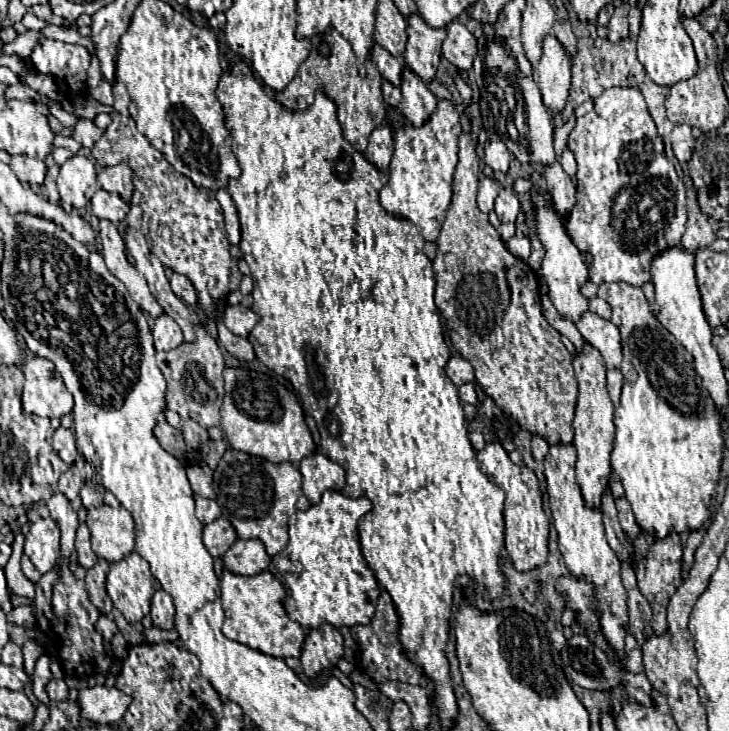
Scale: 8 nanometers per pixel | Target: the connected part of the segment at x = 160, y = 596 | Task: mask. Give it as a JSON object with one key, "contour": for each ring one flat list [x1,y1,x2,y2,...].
{"contour":[[161,588,155,592,151,600,151,618,153,626,161,630,173,630,173,618,175,618,175,606,171,596]]}

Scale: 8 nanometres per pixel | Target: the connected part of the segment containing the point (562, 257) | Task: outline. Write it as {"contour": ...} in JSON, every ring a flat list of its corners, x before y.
{"contour":[[533,192,531,194,531,200,537,206,537,214,535,214,537,234,541,238,541,244,545,246,545,258,543,258,541,268,539,268,537,274,541,278,545,278,545,282,549,286,549,298,551,298,553,306,559,310,561,316,565,316,565,318,569,318,573,322,577,322,579,316,585,310,595,310,601,318,609,318,611,316,611,308,609,308,609,304,605,300,601,300,601,298,587,300,579,292,579,282,585,282,587,280,587,262,589,262,589,256,581,254,575,248,575,244,569,240,569,234,565,232,565,226,563,226,563,216,557,214,551,208,551,202,549,202,549,196,547,194]]}

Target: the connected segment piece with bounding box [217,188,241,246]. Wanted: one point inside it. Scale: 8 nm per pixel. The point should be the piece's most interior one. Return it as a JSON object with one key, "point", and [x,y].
{"point":[229,211]}

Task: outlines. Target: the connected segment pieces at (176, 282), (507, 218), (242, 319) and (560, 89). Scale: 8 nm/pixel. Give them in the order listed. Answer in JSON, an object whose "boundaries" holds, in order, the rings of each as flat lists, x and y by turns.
{"boundaries":[[[173,272,173,276,171,276,171,290,173,290,173,294,177,298,181,298,187,304,197,302,197,294,195,294,195,288,193,288,191,280,181,276,181,274,177,274,177,272]],[[501,188,499,196,495,198,495,212,497,212,499,220,501,222,515,222,519,208,521,208,521,204,519,204,513,188]],[[241,304,237,306,227,306,225,308,225,326,235,334,235,336,243,336,247,338,249,332,253,330,253,326,257,324,257,314]],[[549,34,543,40,543,56,537,66,537,84,543,96,543,104,553,116,557,116,567,104,571,66,571,58,563,50,561,42,553,34]]]}

